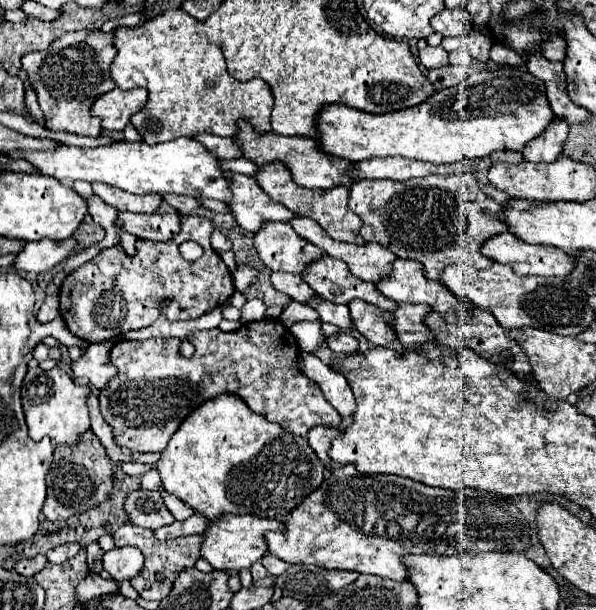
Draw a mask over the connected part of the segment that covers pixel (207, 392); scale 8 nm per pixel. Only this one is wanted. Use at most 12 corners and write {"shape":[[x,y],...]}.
{"shape":[[287,330],[119,340],[99,392],[115,444],[163,452],[225,392],[305,436],[341,416]]}

